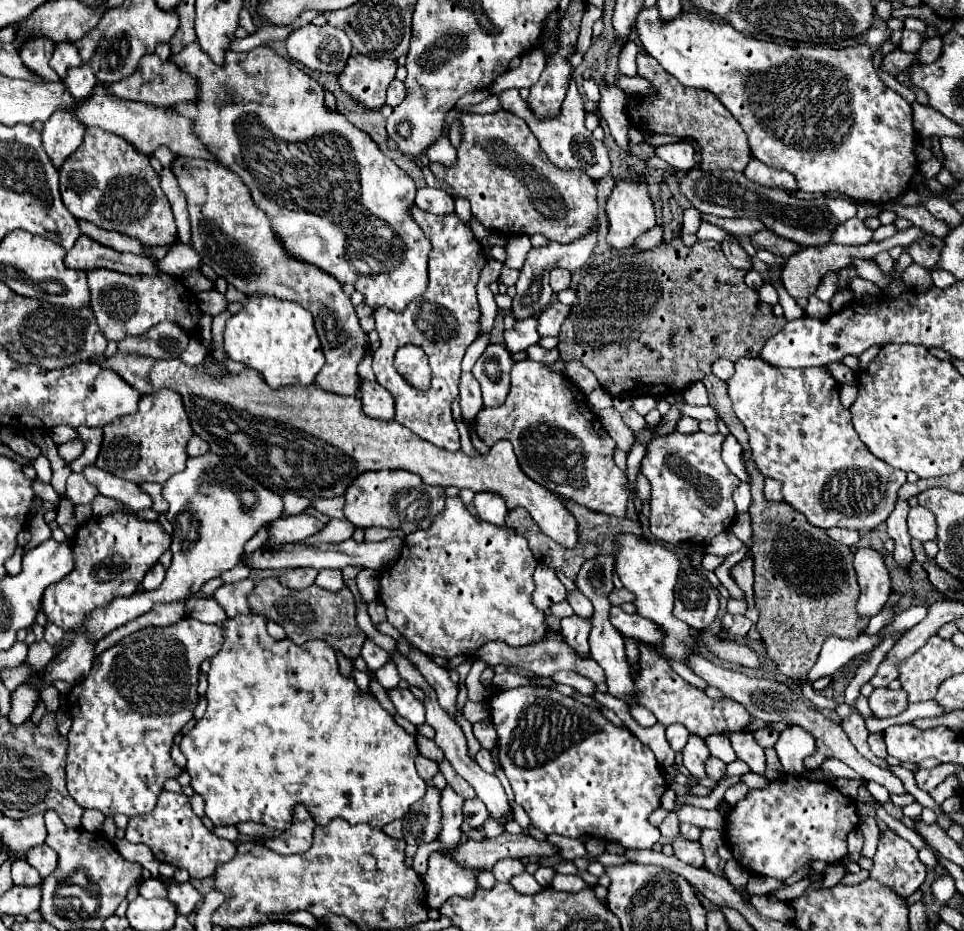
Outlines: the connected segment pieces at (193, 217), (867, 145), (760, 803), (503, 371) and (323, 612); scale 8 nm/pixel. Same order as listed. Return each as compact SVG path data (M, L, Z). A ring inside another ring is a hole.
M176 157L172 171L186 195L192 247L202 257L202 263L212 267L218 277L224 277L248 297L270 295L296 301L308 309L314 317L314 327L326 355L326 365L316 377L316 385L338 395L356 395L362 381L358 375L358 363L366 355L370 341L358 323L356 307L342 291L342 283L316 265L288 255L280 237L272 229L268 215L254 205L244 181L228 167L218 161Z
M642 7L634 19L640 45L684 87L706 89L734 115L748 135L752 155L774 169L784 169L798 179L798 187L810 193L840 191L858 201L876 205L896 201L908 187L918 159L914 155L916 131L912 125L910 103L888 89L874 65L868 45L846 49L822 47L788 47L772 41L746 37L732 25L706 19L700 13L680 13L664 21L658 7Z
M782 775L780 779L772 781L770 787L760 791L750 791L746 799L736 803L736 807L726 817L724 841L728 849L732 851L734 859L742 863L748 871L774 877L774 879L786 879L792 873L796 873L800 867L804 867L808 859L814 859L814 861L822 859L826 863L842 861L842 857L848 855L846 837L852 829L858 827L858 821L860 821L860 815L858 815L856 803L850 797L842 795L834 785L808 781L800 775Z
M488 345L476 361L472 375L482 387L484 407L498 407L506 401L510 391L510 367L512 355L504 349L504 345Z
M264 579L262 583L258 583L254 587L252 595L248 597L248 603L250 603L254 613L260 613L266 619L280 623L286 629L288 639L294 643L306 643L312 639L322 639L330 647L342 651L352 661L356 657L360 657L360 649L366 641L366 633L356 623L354 595L346 587L342 587L336 593L324 591L318 585L310 585L304 591L292 591L292 589L284 589L278 583L278 579Z

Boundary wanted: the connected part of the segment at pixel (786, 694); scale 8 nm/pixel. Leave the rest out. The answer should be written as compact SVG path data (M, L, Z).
M700 653L688 655L688 657L686 657L686 663L688 663L688 667L692 669L692 673L696 673L696 675L698 675L700 679L704 679L708 685L720 689L726 697L732 697L734 701L742 703L742 705L748 709L748 713L750 713L752 717L762 719L762 721L772 721L772 723L780 723L780 721L782 721L782 723L790 723L790 725L800 725L802 729L806 729L808 733L812 733L812 737L816 739L818 749L816 749L816 753L814 753L812 757L804 759L804 767L806 767L808 771L818 769L818 767L822 765L822 761L834 757L834 759L844 761L848 767L852 767L862 779L866 779L866 781L876 781L876 783L884 785L890 793L900 793L900 795L906 793L902 781L900 781L894 773L872 765L868 759L864 759L864 757L854 749L854 745L850 743L850 739L848 739L848 735L844 733L844 729L840 727L840 723L836 723L836 721L824 717L818 709L808 707L808 705L802 701L802 697L796 695L788 685L784 685L784 683L780 683L780 681L774 681L774 679L746 677L746 675L742 675L742 673L738 673L738 671L730 671L730 669L724 669L724 667L720 667L720 665L714 665L712 661L704 659Z

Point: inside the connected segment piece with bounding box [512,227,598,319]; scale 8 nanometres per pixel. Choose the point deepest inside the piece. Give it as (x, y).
(533, 292)

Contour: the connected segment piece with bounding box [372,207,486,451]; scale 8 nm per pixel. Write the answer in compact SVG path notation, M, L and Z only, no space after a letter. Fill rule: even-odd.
M412 207L412 217L432 243L428 261L428 289L400 313L394 313L388 307L374 311L380 347L374 351L372 367L378 383L396 399L396 421L400 425L442 449L458 451L458 427L454 423L450 405L458 397L458 379L462 371L460 361L466 353L466 347L480 335L480 305L476 299L476 283L482 267L486 265L486 255L472 231L458 219L456 213L448 217L436 217ZM406 343L420 347L428 357L432 379L426 391L408 385L408 381L400 377L394 367L394 355Z

